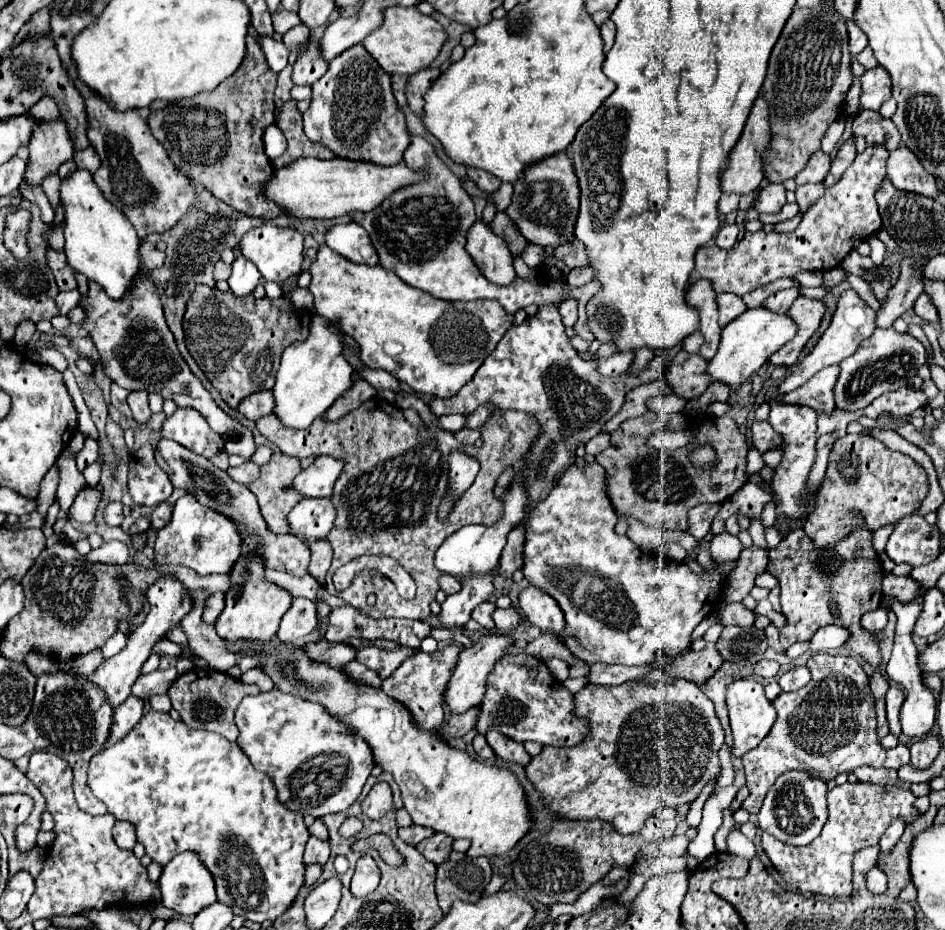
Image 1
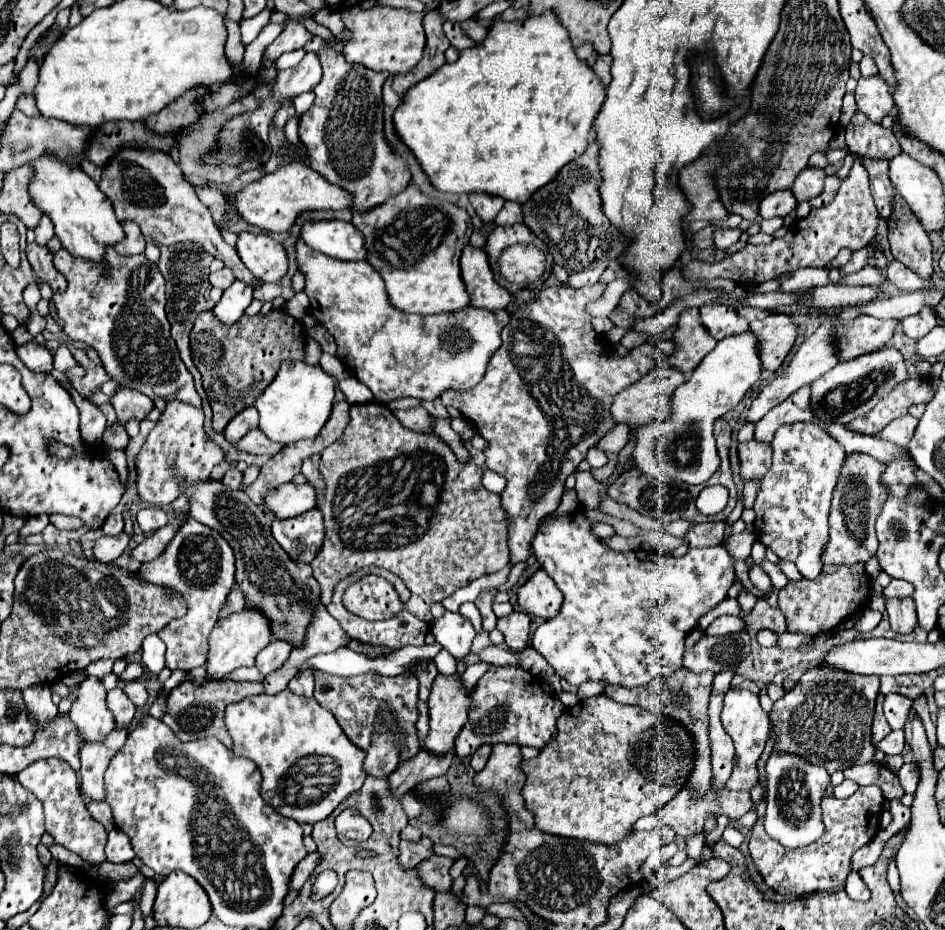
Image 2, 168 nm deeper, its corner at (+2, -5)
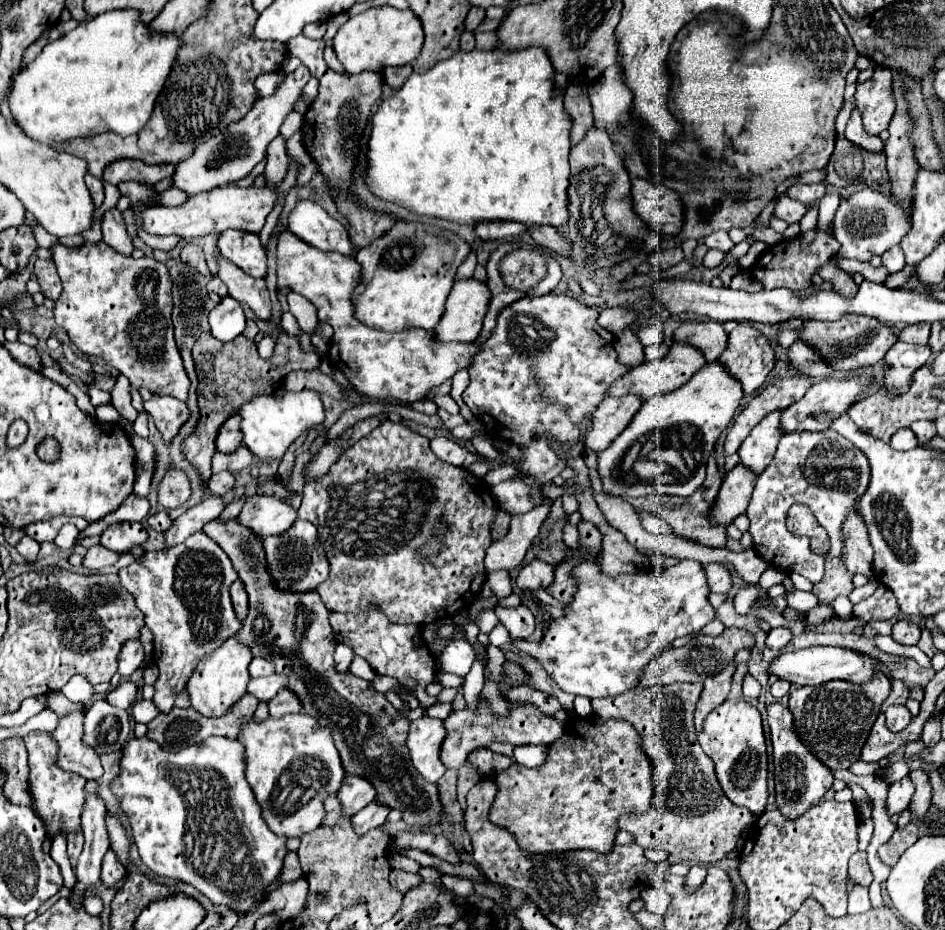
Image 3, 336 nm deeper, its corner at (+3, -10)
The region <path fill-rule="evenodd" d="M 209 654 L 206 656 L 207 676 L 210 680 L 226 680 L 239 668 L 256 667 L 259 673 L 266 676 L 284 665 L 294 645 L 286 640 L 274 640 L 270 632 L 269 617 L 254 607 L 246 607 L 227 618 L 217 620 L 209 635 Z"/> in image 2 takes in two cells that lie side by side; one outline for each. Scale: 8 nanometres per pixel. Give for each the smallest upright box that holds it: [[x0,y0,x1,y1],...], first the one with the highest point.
[[206,607,273,680],[254,639,294,676]]

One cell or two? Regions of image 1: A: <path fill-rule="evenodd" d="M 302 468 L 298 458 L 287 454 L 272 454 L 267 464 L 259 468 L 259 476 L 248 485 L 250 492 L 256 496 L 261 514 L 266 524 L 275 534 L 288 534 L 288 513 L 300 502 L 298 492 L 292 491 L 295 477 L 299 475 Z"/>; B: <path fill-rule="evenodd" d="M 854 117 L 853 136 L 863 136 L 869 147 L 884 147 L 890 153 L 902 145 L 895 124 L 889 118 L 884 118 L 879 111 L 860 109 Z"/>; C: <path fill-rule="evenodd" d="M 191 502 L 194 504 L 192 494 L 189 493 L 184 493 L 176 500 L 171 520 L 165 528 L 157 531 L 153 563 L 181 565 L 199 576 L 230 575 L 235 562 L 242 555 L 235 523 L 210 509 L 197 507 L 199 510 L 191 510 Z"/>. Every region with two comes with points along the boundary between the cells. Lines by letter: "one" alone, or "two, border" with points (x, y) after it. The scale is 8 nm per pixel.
A: one
B: one
C: one

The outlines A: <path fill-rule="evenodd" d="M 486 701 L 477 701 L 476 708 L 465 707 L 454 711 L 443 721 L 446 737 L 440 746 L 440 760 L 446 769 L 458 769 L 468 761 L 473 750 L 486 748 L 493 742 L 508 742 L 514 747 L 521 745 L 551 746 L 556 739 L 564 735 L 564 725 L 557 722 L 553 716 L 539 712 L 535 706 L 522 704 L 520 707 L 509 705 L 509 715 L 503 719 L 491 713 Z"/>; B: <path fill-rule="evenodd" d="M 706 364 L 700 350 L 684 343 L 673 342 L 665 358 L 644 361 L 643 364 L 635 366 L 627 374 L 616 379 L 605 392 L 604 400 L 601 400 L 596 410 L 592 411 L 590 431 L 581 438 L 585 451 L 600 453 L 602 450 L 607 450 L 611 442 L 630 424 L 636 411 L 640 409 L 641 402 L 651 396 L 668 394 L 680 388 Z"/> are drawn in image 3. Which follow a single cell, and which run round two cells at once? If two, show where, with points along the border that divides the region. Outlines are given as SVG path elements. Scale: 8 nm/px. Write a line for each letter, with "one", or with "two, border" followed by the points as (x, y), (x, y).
A: one
B: two, border (605, 397), (620, 397), (626, 394), (634, 394), (643, 400)

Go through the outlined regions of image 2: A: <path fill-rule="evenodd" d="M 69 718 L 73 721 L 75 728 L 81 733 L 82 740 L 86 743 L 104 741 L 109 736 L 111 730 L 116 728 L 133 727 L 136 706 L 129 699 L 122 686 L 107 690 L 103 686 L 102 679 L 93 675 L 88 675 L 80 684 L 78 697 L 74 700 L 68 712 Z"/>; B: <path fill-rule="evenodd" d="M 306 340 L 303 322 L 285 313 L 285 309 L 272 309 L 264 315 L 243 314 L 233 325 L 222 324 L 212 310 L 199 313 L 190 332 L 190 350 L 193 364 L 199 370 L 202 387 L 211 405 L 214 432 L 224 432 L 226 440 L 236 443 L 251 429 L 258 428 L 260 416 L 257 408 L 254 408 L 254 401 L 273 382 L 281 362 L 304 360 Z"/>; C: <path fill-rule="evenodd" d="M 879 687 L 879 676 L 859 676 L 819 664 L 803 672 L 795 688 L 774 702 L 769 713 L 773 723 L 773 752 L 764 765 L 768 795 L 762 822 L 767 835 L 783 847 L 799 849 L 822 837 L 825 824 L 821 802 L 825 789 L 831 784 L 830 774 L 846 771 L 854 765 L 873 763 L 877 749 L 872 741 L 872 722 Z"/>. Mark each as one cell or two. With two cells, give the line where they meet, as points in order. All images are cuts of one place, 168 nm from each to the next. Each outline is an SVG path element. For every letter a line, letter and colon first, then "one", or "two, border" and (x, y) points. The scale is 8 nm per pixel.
A: two, border (108, 690), (105, 693), (105, 704), (113, 714), (115, 726)
B: two, border (253, 406), (243, 408), (224, 427), (224, 431)
C: two, border (773, 750), (801, 756), (809, 762), (821, 766), (829, 774)

